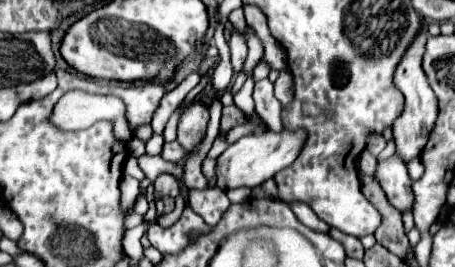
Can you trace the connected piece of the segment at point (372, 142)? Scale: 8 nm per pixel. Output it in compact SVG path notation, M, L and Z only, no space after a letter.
M371 134L371 136L367 138L367 150L369 150L373 156L377 156L383 148L385 148L385 138L383 138L381 134Z

